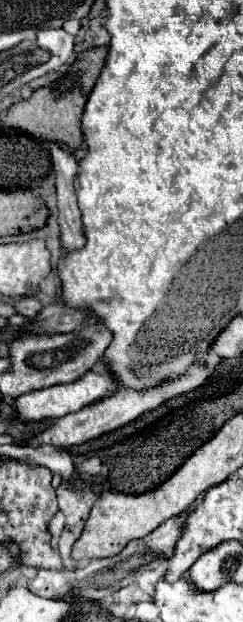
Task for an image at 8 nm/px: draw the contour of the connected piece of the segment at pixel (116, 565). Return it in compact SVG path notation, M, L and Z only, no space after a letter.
M174 519L164 521L158 529L154 529L150 535L130 541L122 553L106 559L92 559L90 563L68 569L68 571L50 571L40 569L34 579L28 581L28 589L44 599L62 599L62 597L80 597L86 601L106 601L106 597L112 597L118 589L126 587L128 583L134 583L144 571L154 571L160 565L166 563L166 559L172 555L172 547L176 539L180 537L182 523L176 523Z

